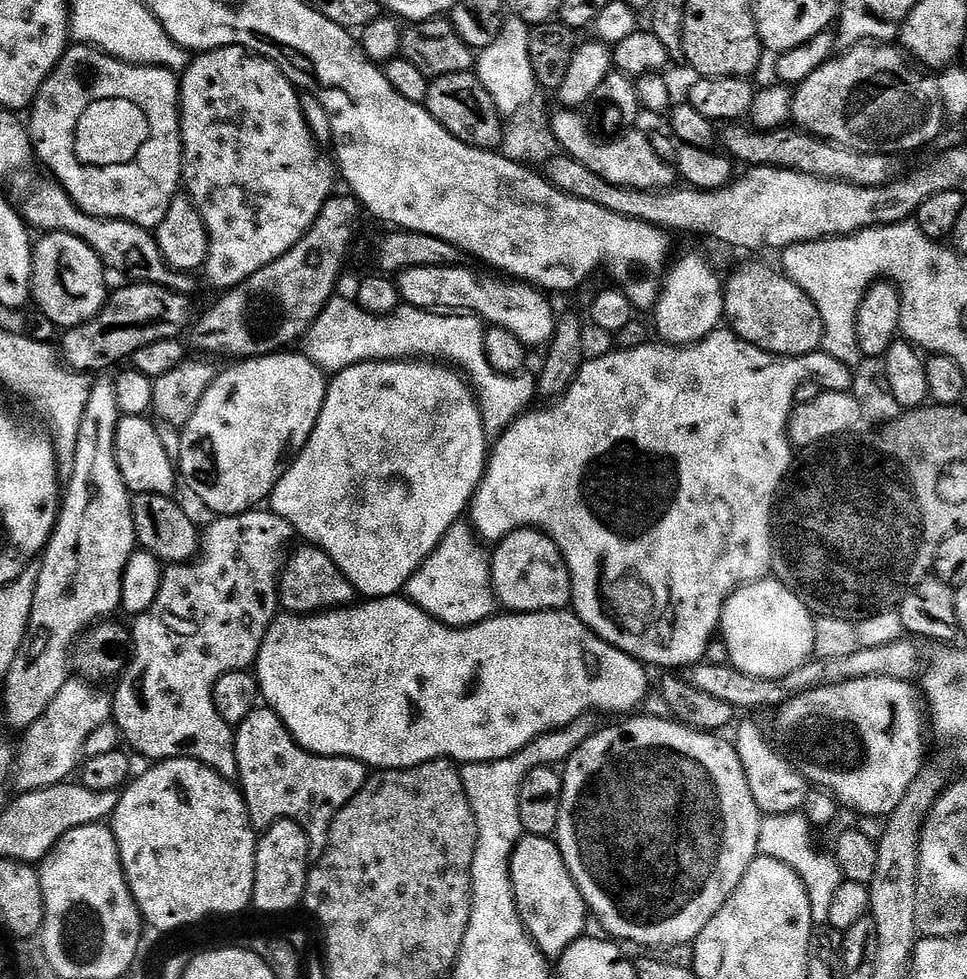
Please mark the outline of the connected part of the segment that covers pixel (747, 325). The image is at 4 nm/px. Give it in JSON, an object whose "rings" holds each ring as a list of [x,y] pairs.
{"rings":[[[744,264],[726,276],[724,289],[724,316],[726,324],[737,336],[775,356],[811,356],[820,348],[824,327],[818,314],[818,306],[783,271],[771,268],[768,264]]]}

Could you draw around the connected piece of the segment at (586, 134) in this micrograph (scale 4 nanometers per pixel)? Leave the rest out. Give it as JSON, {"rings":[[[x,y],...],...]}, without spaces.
{"rings":[[[568,106],[561,107],[559,110],[561,112],[551,113],[552,138],[558,140],[561,149],[567,155],[582,162],[582,166],[590,166],[590,170],[606,178],[606,182],[623,188],[637,188],[643,192],[667,190],[677,183],[678,173],[675,167],[662,162],[662,159],[654,154],[654,147],[651,146],[649,137],[644,132],[642,134],[634,132],[638,130],[628,130],[615,138],[599,140],[588,129],[587,122],[576,113],[579,111]]]}

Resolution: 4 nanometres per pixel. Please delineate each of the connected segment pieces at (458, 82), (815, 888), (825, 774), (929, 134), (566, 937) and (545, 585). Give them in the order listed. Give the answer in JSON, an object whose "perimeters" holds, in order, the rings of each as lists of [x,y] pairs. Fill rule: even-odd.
{"perimeters":[[[[473,71],[435,77],[428,85],[424,105],[440,125],[464,144],[488,151],[499,149],[504,136],[504,120]]],[[[803,811],[778,814],[777,816],[764,816],[758,830],[759,855],[778,858],[778,862],[786,862],[798,878],[806,886],[806,894],[810,898],[810,914],[813,925],[827,925],[830,913],[830,905],[833,904],[834,894],[845,882],[842,870],[838,866],[835,855],[819,852],[812,841],[814,829],[812,824],[804,817]]],[[[879,676],[878,678],[858,678],[857,680],[842,682],[834,686],[815,688],[785,704],[783,708],[779,709],[778,716],[780,716],[781,726],[788,728],[788,744],[792,747],[790,756],[796,767],[800,769],[801,774],[813,785],[827,788],[829,792],[833,792],[836,795],[836,799],[840,801],[845,809],[853,808],[854,811],[861,812],[864,816],[889,817],[895,807],[898,806],[898,802],[901,802],[902,798],[905,797],[906,790],[910,787],[910,782],[918,777],[918,772],[926,761],[926,754],[924,754],[926,701],[918,691],[917,685],[906,680],[895,680],[894,678]]],[[[876,42],[858,44],[840,54],[844,56],[837,55],[818,70],[814,70],[814,74],[810,74],[810,78],[806,78],[795,89],[792,98],[792,120],[805,132],[859,152],[909,154],[908,152],[914,151],[915,148],[924,148],[936,139],[940,140],[946,131],[941,81],[936,81],[932,77],[935,75],[932,74],[928,74],[924,80],[925,73],[899,47],[892,47],[896,46],[881,46]],[[916,104],[924,107],[924,124],[915,124],[911,120]]],[[[527,834],[521,836],[512,855],[512,889],[525,930],[549,961],[559,961],[560,955],[585,935],[584,927],[590,921],[590,909],[555,839]]],[[[518,528],[495,545],[491,553],[492,588],[509,613],[558,612],[572,603],[572,575],[558,546],[545,532]]]]}

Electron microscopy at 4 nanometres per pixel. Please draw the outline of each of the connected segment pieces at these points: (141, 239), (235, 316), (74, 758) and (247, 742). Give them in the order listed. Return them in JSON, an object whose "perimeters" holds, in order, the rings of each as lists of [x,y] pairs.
{"perimeters":[[[[55,179],[36,180],[28,188],[24,201],[18,204],[19,211],[25,221],[33,229],[41,228],[41,233],[65,232],[82,238],[99,254],[109,269],[128,276],[132,282],[147,282],[168,288],[172,292],[192,294],[196,288],[196,276],[187,272],[179,272],[171,268],[164,260],[160,248],[156,245],[156,237],[149,229],[140,228],[128,220],[105,220],[83,212],[68,197],[68,191]]],[[[329,196],[312,229],[291,250],[246,282],[225,291],[221,295],[224,297],[197,322],[196,344],[204,351],[201,353],[225,352],[236,356],[232,358],[251,358],[295,345],[292,343],[307,333],[337,291],[340,271],[360,228],[360,212],[362,205],[355,196]]],[[[69,678],[62,690],[54,694],[54,702],[46,706],[46,714],[23,729],[24,741],[20,748],[18,744],[18,755],[14,760],[14,784],[20,792],[33,792],[65,783],[71,777],[68,775],[79,769],[90,734],[113,719],[113,697],[92,684],[95,683],[84,678]]],[[[258,706],[235,729],[236,761],[238,762],[238,787],[244,793],[248,807],[248,816],[253,828],[263,830],[276,820],[293,820],[306,830],[308,842],[313,853],[319,854],[328,848],[328,831],[332,828],[332,819],[363,790],[370,772],[359,760],[345,756],[318,756],[308,752],[295,740],[286,725],[280,721],[280,715],[267,706]]]]}

